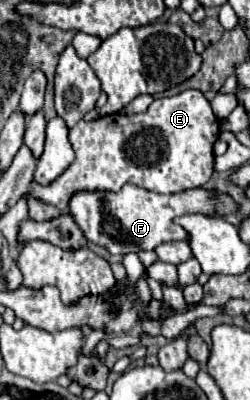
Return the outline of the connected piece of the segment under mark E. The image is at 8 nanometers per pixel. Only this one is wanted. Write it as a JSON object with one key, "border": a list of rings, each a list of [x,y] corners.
{"border":[[[186,89],[178,95],[156,99],[144,113],[112,113],[94,121],[80,121],[68,133],[76,153],[74,163],[48,187],[40,187],[32,181],[28,193],[44,203],[52,203],[64,213],[68,211],[70,197],[78,191],[120,191],[126,183],[156,193],[202,187],[214,173],[212,147],[218,133],[220,121],[210,101],[198,89]]]}

